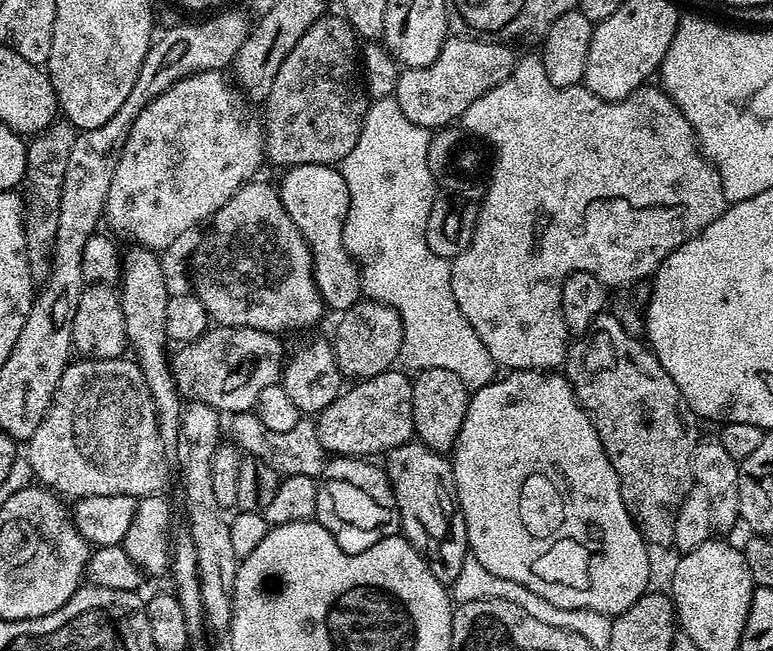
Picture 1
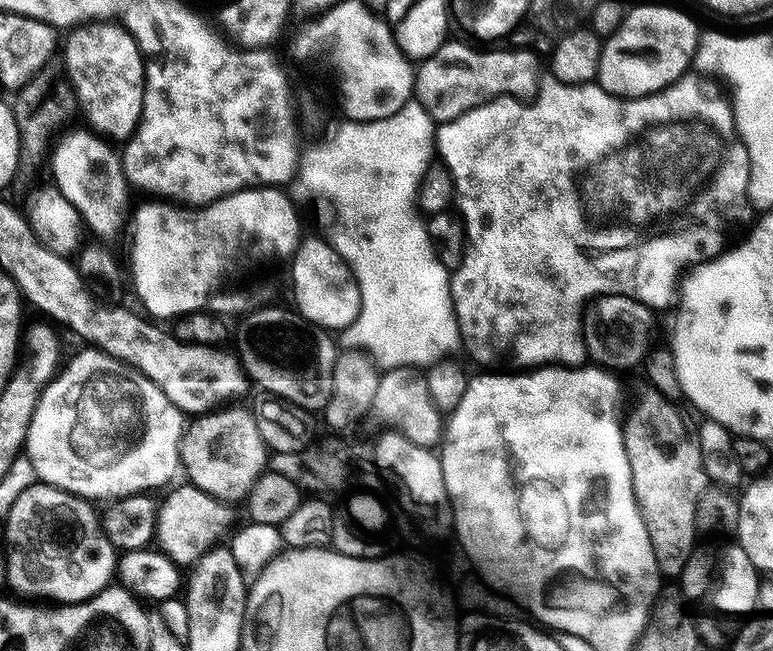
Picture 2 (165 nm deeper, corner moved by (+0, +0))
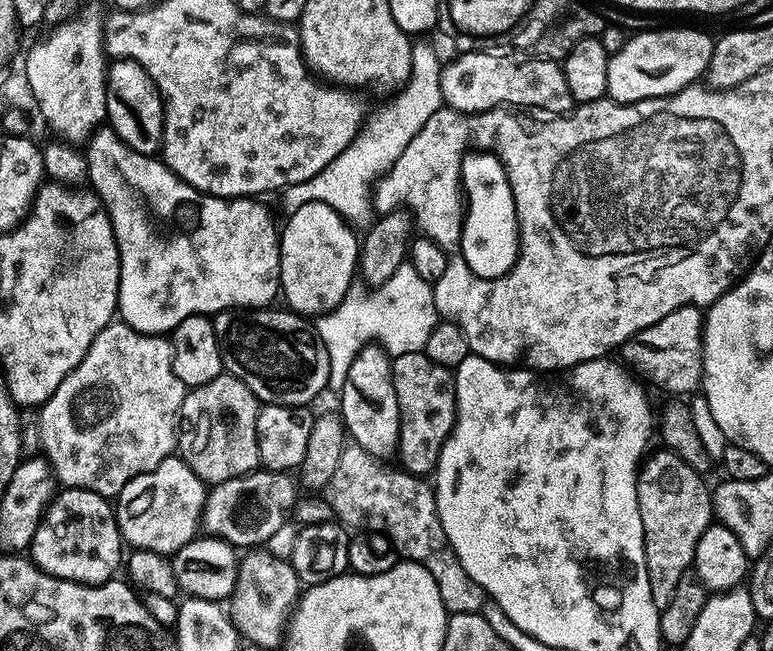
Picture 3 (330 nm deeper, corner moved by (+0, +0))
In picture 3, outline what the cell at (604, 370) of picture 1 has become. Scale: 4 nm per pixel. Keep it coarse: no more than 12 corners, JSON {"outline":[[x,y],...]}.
{"outline":[[659,450],[636,474],[654,606],[713,523],[705,477]]}

